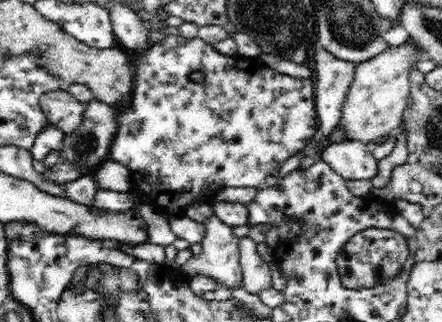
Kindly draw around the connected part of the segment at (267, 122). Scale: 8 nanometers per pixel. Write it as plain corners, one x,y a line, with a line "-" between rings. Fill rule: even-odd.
183,35
166,36
161,44
147,50
135,64
135,86
132,86
133,98
131,98
129,106
125,108
125,112
119,116
119,130
114,135
115,140
110,146
111,156
113,156
111,160
121,163
129,169
131,182
133,183
132,190
135,193
142,194
144,202
149,203
155,209
155,212
162,214
167,222
169,217
185,216
184,212
187,206
191,206
195,202
209,203
214,194
217,194
222,188
262,188
265,178
277,175
281,164
311,143
311,138
315,134
318,113
315,103
314,79
297,79
291,75
280,74
273,69
269,69
269,66
261,61
259,57
251,57
251,76
243,76
243,80
227,80
227,68
233,68
233,66
235,66
233,58
219,56
219,52
213,50
211,43
205,42
198,36
187,39
-
193,72
203,73
205,79
202,83
193,83
190,80
190,75

